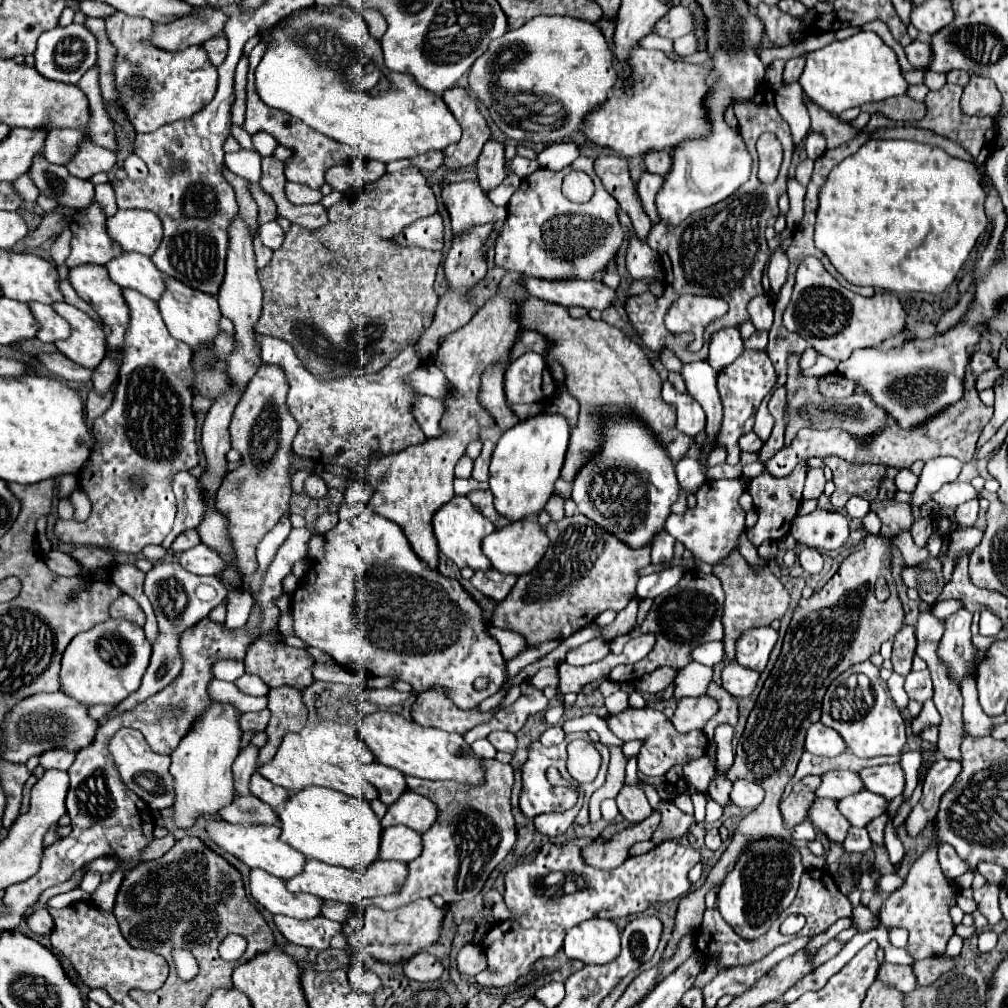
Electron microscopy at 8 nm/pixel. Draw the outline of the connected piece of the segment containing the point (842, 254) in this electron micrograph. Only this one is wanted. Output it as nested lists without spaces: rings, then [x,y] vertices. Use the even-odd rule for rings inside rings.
[[[869,139],[855,155],[843,159],[837,167],[833,167],[827,181],[823,183],[823,187],[819,191],[819,209],[817,209],[817,223],[815,223],[815,247],[819,251],[823,251],[829,257],[829,261],[833,263],[833,267],[853,285],[871,285],[871,287],[887,289],[893,293],[909,293],[909,291],[941,293],[953,283],[961,265],[965,263],[973,245],[977,243],[977,237],[985,231],[987,217],[985,217],[983,203],[985,203],[985,193],[981,187],[981,175],[977,173],[977,169],[971,163],[961,161],[957,157],[951,157],[939,147],[931,147],[931,145],[917,143],[917,141]]]

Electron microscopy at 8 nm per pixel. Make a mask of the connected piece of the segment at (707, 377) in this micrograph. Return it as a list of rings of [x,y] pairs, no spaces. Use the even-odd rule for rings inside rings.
[[[695,361],[695,363],[683,365],[683,379],[685,379],[689,395],[707,413],[707,427],[705,427],[705,431],[711,437],[709,437],[709,447],[707,447],[707,451],[703,455],[703,459],[705,459],[707,453],[711,451],[713,435],[719,433],[719,425],[721,425],[721,403],[719,403],[719,393],[717,393],[717,387],[715,387],[717,371],[707,361]]]

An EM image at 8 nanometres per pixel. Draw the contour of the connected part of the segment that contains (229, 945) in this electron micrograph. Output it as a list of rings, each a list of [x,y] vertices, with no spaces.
[[[227,935],[219,945],[219,955],[225,961],[237,961],[244,952],[247,942],[240,935]]]

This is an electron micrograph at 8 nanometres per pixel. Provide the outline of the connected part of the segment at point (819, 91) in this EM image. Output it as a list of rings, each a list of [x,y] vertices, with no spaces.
[[[859,31],[843,41],[833,41],[823,49],[807,53],[799,85],[811,103],[831,115],[841,115],[851,107],[903,95],[907,91],[907,81],[901,75],[893,49],[871,31]]]

